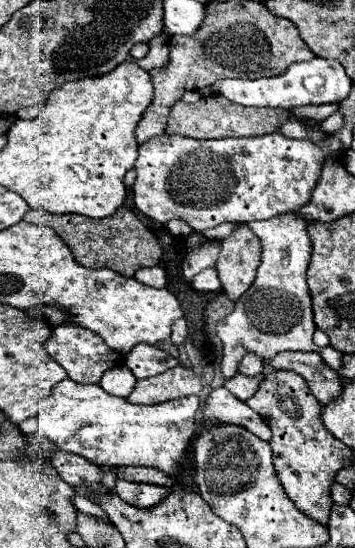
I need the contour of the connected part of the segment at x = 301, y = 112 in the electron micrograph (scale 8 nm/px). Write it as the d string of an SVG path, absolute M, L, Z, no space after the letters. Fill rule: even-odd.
M330 103L330 105L310 105L310 107L298 107L292 113L292 117L296 119L310 119L310 121L324 121L328 119L332 113L338 111L338 105L336 103Z

